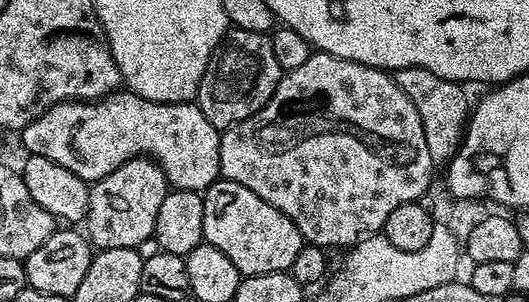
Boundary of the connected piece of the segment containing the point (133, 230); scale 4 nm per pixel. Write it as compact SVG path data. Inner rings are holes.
M136 157L120 164L116 172L104 176L90 186L90 203L84 219L84 233L95 251L108 248L135 248L142 240L154 237L156 216L160 213L160 204L168 192L168 183L164 172L150 158Z

